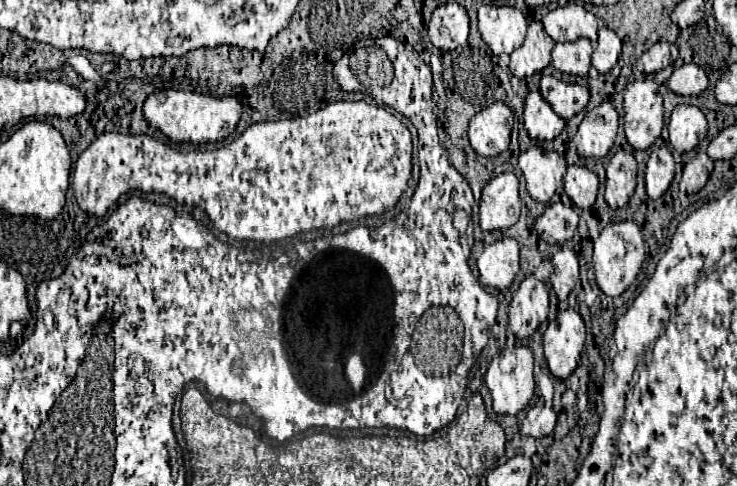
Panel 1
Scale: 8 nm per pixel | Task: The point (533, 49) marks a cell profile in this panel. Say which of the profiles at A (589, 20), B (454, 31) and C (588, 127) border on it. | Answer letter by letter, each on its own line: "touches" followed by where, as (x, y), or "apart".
A: touches (547, 32)
B: apart
C: apart

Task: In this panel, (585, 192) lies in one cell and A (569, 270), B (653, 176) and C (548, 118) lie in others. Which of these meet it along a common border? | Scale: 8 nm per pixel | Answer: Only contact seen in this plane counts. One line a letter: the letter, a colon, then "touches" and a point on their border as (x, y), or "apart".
A: apart
B: apart
C: apart

